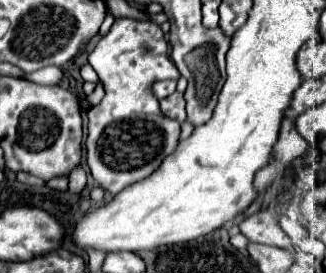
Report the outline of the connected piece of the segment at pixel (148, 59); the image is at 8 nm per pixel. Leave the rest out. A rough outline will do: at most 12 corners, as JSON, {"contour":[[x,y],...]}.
{"contour":[[113,21],[89,55],[87,163],[115,195],[149,177],[181,125],[151,83],[173,79],[161,27]]}

